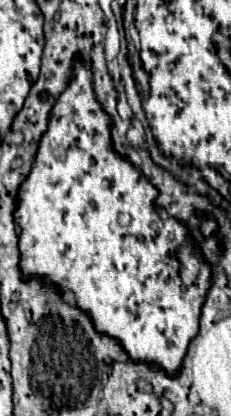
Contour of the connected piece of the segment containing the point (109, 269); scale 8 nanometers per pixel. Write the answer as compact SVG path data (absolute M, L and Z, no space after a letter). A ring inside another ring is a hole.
M74 60L72 80L52 108L48 132L42 136L36 164L20 188L20 202L16 208L16 222L22 226L20 266L26 278L42 276L48 282L56 282L62 294L74 292L76 306L90 314L96 330L116 338L130 358L156 364L174 376L178 374L190 340L198 334L200 308L210 288L210 266L202 262L196 282L188 288L182 284L174 250L190 242L190 234L176 218L160 218L154 204L156 196L158 190L146 176L114 152L110 118L94 96L90 64ZM120 214L132 218L130 226L120 226Z

